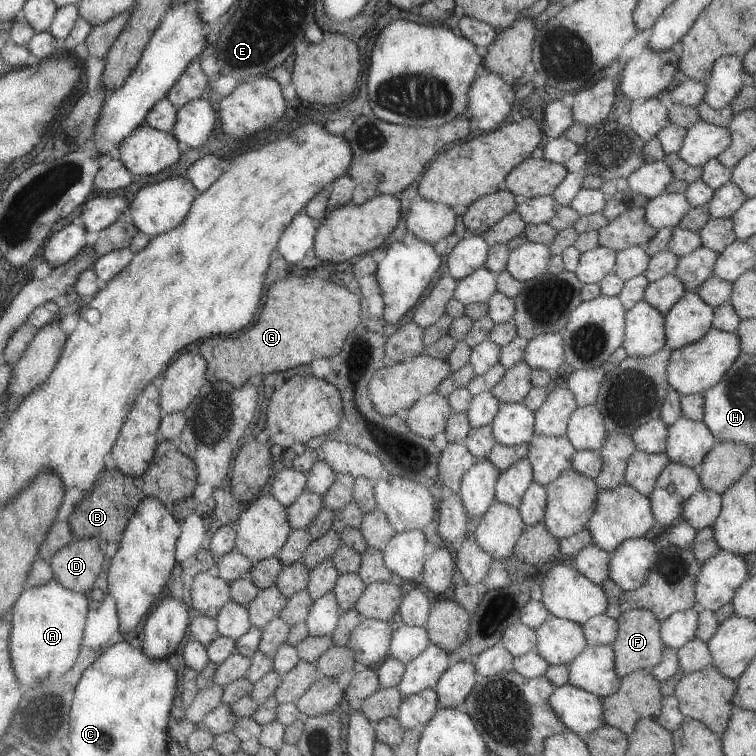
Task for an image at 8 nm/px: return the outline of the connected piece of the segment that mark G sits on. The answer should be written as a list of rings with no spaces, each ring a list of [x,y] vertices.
[[[288,276],[269,285],[259,316],[253,326],[231,336],[205,338],[199,346],[201,358],[206,362],[205,381],[225,381],[239,388],[247,378],[257,374],[281,372],[294,366],[309,364],[315,358],[331,358],[337,354],[348,334],[359,324],[361,311],[359,297],[346,288],[318,278]]]

